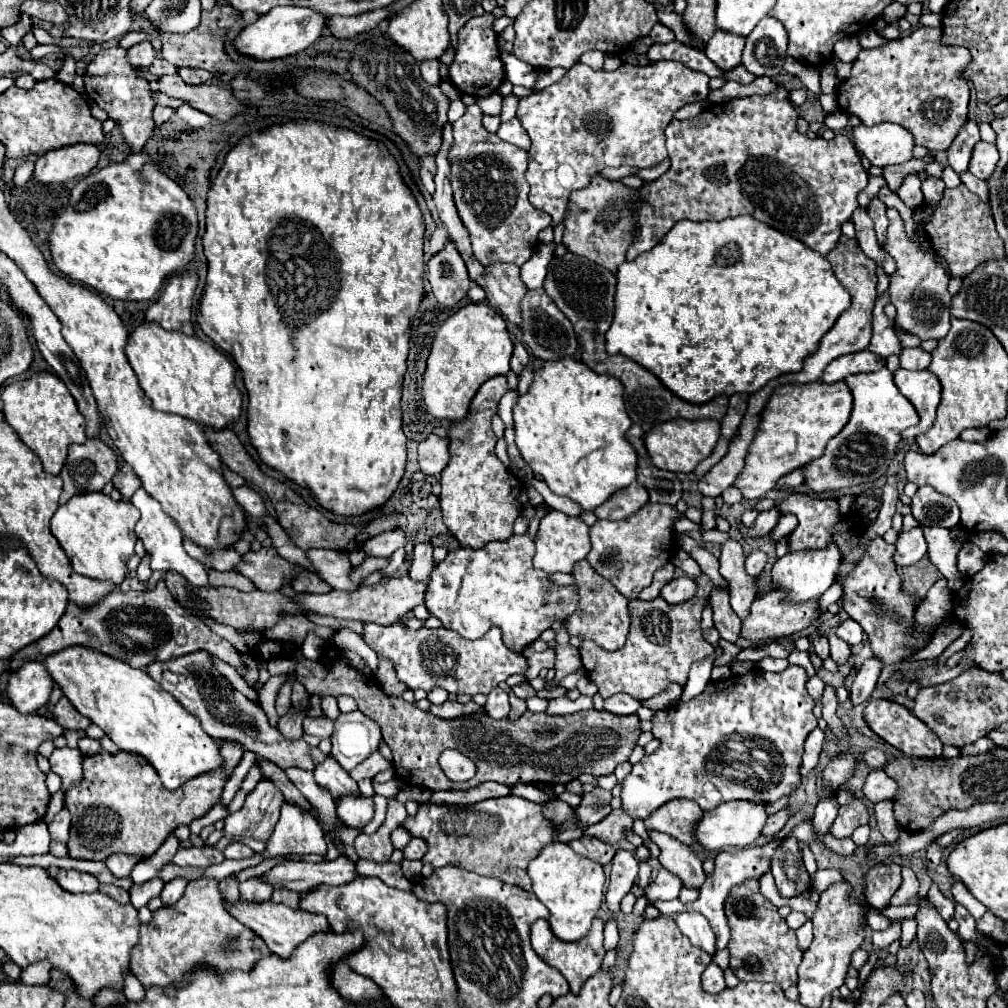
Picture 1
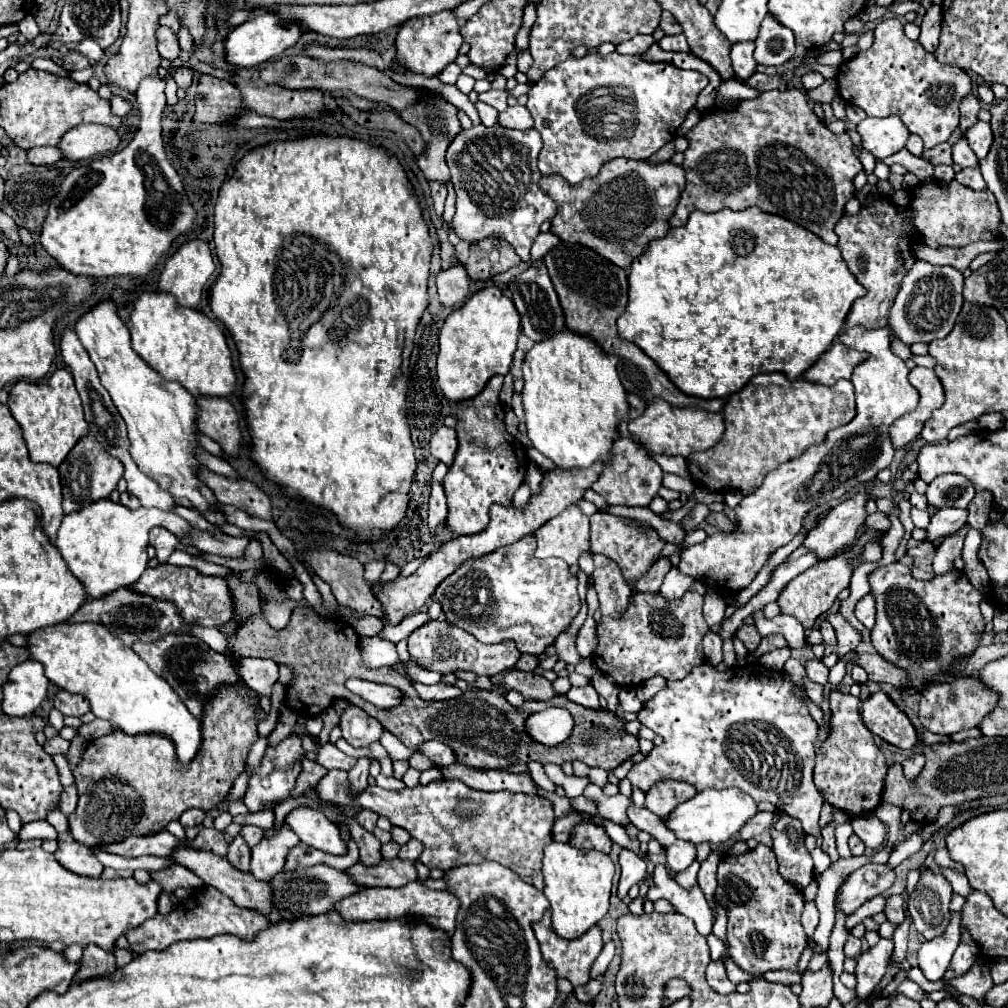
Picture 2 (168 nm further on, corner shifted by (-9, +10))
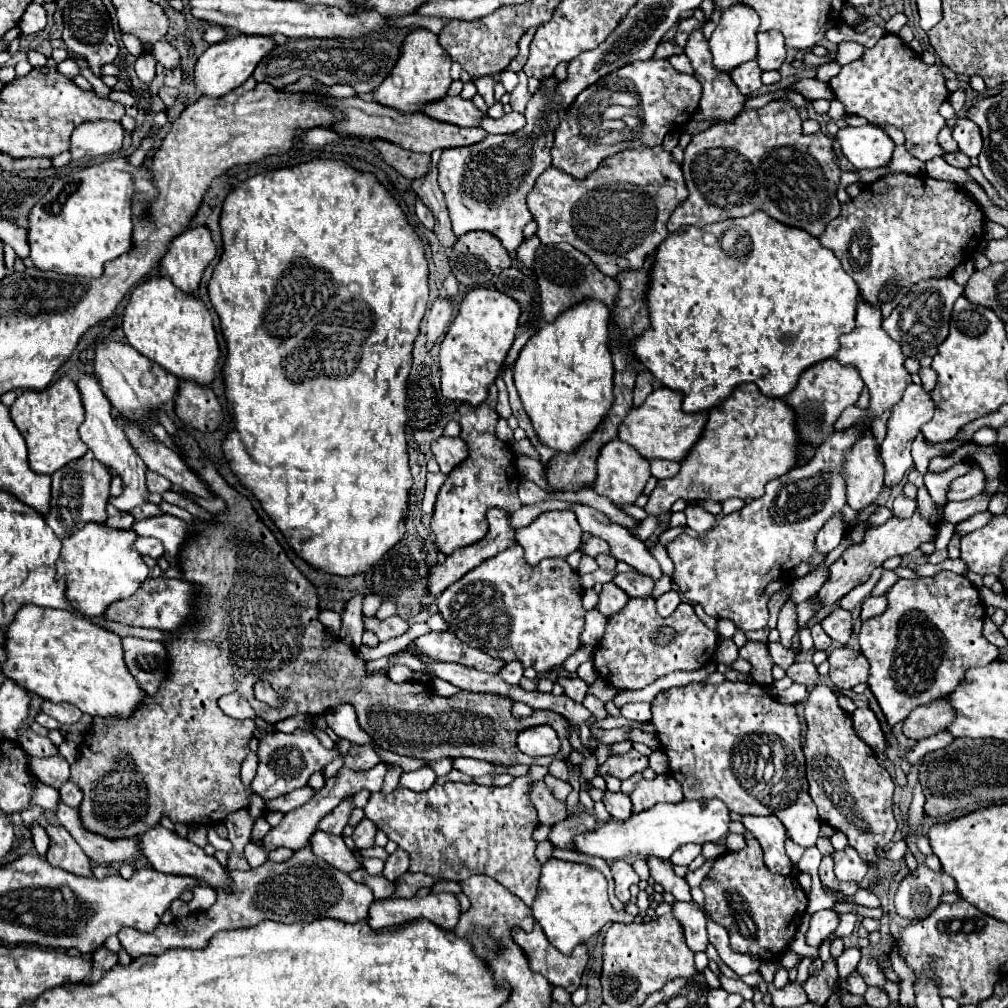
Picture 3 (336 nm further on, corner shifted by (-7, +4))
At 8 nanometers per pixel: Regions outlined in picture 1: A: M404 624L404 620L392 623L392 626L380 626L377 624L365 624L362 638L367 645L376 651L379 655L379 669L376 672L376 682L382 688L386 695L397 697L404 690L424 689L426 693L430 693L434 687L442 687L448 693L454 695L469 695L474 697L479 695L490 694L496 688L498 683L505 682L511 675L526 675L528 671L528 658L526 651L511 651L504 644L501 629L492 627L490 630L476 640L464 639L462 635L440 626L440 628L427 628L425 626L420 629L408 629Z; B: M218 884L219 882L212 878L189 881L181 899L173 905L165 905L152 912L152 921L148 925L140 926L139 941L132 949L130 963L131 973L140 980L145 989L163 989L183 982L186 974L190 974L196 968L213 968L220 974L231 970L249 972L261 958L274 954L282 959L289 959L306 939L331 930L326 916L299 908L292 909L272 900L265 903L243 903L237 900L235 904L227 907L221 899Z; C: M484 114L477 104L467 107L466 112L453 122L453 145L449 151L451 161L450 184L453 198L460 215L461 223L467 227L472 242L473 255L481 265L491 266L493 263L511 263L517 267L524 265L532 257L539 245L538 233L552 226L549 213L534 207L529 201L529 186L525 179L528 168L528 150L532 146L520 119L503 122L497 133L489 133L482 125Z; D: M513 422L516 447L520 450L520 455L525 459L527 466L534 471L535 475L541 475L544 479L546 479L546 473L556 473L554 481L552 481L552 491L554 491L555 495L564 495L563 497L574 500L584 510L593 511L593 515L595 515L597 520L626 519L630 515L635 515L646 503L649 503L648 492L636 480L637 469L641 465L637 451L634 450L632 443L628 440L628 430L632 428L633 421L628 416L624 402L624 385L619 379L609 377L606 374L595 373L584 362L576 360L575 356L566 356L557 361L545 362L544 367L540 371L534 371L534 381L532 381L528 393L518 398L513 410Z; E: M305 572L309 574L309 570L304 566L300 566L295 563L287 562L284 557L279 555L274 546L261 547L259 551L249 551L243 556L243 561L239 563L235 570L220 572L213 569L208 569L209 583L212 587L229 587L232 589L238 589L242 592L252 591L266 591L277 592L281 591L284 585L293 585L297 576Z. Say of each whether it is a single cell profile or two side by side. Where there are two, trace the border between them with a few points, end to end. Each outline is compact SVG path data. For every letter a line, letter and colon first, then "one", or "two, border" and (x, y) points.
A: two, border (379, 656), (383, 656), (391, 664), (396, 676), (407, 688)
B: two, border (228, 907), (228, 911), (241, 923), (248, 926), (273, 953)
C: two, border (497, 133), (504, 140), (522, 148), (526, 152)
D: two, border (635, 480), (615, 492), (605, 502), (592, 510)
E: two, border (235, 570), (249, 578), (257, 589)

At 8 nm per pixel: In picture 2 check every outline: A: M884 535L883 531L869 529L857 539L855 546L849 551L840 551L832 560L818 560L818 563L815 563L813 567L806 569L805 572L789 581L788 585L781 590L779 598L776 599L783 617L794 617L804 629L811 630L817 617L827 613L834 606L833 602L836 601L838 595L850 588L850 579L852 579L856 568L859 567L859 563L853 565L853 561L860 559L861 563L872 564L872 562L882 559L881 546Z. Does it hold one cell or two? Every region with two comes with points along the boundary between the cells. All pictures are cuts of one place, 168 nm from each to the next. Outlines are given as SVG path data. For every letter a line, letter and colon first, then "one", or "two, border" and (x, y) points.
A: two, border (880, 547), (875, 542), (870, 542), (861, 551), (860, 559)

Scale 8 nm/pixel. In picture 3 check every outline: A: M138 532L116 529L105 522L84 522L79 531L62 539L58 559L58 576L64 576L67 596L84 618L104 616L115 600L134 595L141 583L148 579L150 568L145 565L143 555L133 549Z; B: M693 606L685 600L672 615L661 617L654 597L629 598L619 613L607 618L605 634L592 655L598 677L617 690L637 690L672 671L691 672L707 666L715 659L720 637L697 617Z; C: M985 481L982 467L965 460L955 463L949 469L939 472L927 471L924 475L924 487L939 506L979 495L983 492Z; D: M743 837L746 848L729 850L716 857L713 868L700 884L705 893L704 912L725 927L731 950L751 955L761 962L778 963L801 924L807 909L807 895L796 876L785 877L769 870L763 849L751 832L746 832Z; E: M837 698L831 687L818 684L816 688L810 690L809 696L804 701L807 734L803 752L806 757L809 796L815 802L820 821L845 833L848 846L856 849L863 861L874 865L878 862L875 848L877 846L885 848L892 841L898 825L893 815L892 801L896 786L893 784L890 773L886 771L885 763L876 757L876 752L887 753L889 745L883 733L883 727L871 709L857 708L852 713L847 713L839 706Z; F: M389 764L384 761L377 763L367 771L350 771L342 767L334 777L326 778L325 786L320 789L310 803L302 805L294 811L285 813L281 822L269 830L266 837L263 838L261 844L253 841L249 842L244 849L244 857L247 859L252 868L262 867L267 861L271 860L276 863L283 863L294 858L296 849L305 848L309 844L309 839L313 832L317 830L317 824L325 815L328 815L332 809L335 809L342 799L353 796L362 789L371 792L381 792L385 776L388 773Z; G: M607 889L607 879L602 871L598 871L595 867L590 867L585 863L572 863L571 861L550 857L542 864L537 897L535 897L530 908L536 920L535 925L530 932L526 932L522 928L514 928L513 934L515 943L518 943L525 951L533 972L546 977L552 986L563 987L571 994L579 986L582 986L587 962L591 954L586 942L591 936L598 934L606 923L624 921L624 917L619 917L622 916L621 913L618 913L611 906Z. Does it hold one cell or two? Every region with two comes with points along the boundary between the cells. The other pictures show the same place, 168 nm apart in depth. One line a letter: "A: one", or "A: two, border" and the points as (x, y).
A: one
B: one
C: two, border (976, 466), (966, 473), (957, 476), (948, 485), (945, 491), (947, 501)
D: one
E: two, border (850, 713), (852, 729), (875, 752)
F: two, border (295, 849), (291, 847), (278, 847), (269, 855), (270, 859)
G: two, border (536, 922), (542, 928), (546, 939), (565, 954), (569, 954), (580, 943), (586, 943)

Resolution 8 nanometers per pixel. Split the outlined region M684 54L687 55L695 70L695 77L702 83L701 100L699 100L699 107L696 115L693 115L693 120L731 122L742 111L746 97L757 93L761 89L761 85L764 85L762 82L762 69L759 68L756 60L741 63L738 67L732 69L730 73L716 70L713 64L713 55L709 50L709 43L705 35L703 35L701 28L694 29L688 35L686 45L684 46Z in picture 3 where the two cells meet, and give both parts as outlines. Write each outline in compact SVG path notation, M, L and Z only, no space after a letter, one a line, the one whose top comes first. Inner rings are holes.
M701 28L694 29L688 35L686 45L684 46L684 54L687 55L693 69L695 70L695 77L702 83L701 100L699 100L699 107L696 115L693 115L693 120L720 120L722 122L733 121L740 111L742 111L746 97L739 92L730 73L716 70L713 64L713 55L709 50L709 43L703 35Z
M756 60L741 63L730 71L730 75L744 97L757 93L762 87L761 85L764 85L762 82L762 69L759 68Z

